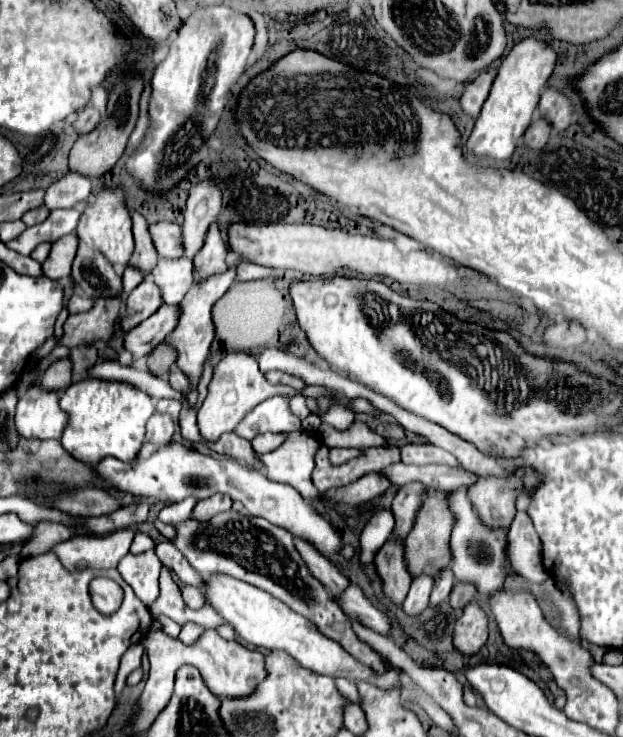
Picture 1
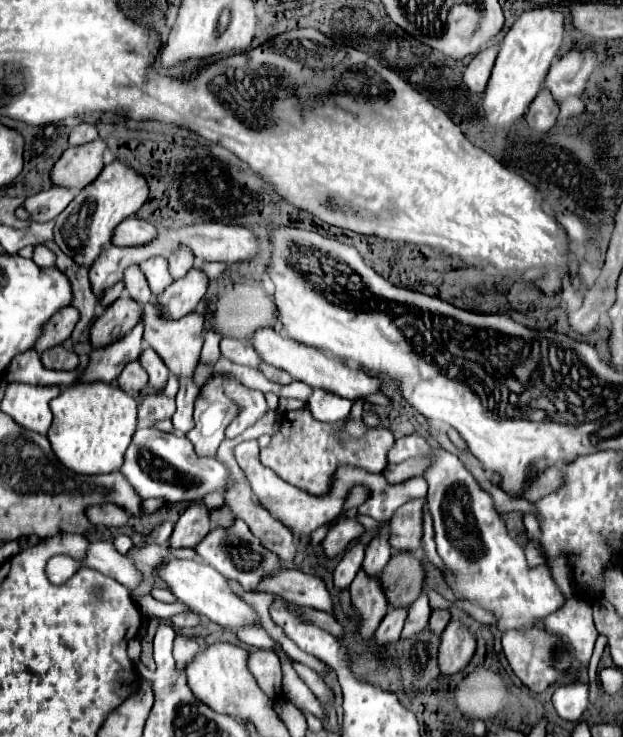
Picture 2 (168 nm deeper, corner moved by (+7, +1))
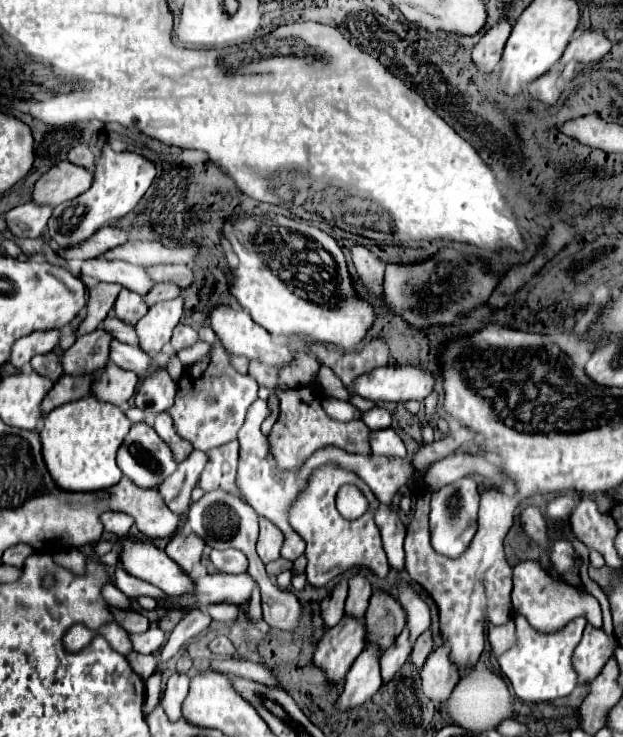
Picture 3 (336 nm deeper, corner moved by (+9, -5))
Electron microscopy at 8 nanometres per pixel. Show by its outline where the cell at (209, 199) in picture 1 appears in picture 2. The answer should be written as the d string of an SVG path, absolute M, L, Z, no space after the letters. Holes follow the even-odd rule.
M181 245L181 249L177 249L169 255L169 271L171 271L173 279L183 277L193 265L195 265L195 257L193 257L193 253L189 253L189 249L185 249L185 245Z

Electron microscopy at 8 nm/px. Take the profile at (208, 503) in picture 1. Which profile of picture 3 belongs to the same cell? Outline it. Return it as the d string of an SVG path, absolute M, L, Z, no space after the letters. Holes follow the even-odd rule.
M179 533L179 535L173 535L169 545L165 547L165 553L179 565L183 567L183 571L191 573L193 565L201 561L201 553L203 553L203 539L197 537L195 533Z

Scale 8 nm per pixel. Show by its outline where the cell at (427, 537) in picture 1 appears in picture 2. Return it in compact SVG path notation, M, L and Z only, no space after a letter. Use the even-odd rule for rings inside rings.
M397 551L381 571L381 583L391 605L407 607L425 585L425 569L411 551Z

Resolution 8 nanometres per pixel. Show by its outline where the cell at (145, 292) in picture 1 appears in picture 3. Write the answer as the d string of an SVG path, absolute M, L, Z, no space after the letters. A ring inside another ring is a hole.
M95 329L93 333L79 337L73 343L73 347L61 353L63 373L83 377L83 375L93 375L99 369L103 369L109 359L111 339L113 337L105 333L103 329Z

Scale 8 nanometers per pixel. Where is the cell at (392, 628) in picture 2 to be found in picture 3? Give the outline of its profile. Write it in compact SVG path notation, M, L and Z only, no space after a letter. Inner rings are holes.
M369 645L351 665L343 695L339 697L339 703L335 703L335 711L351 711L355 707L361 707L367 699L371 699L379 687L381 687L381 673L379 673L379 657L381 649L377 645Z

